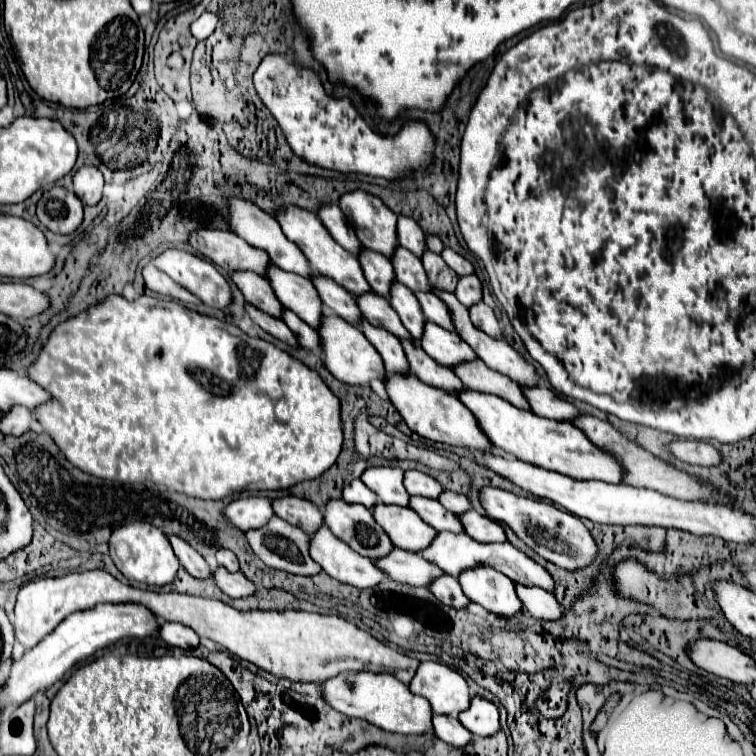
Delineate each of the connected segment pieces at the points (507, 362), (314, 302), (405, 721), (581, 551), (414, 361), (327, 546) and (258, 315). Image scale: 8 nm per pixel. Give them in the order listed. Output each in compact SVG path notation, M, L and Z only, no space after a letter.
M433 291L433 293L437 293L437 297L441 297L447 305L449 305L449 309L451 309L451 315L453 315L453 321L455 321L455 327L457 327L457 333L459 333L459 337L463 339L463 341L467 341L469 345L473 345L473 349L475 349L475 353L479 355L479 359L483 359L485 363L487 363L487 367L491 367L491 369L495 369L495 371L499 371L499 373L503 373L503 375L507 375L511 381L517 381L521 387L535 387L537 383L539 383L539 375L537 375L537 371L535 371L535 365L533 363L527 363L507 341L501 341L501 339L493 339L493 337L487 337L485 333L481 333L479 329L475 329L473 325L471 325L471 321L469 321L469 313L467 313L467 307L463 307L459 301L457 301L457 297L453 295L453 293L445 293L445 291Z
M271 265L267 273L269 273L269 283L275 295L279 297L279 301L287 309L291 309L297 317L301 317L309 327L317 329L323 317L323 301L315 285L309 279L295 273L281 271L275 265Z
M343 671L327 681L323 681L323 693L325 699L333 709L347 717L357 717L365 719L371 725L389 731L389 733L401 733L401 735L425 735L433 733L433 709L425 697L419 697L409 691L409 687L395 677L387 673L353 673L353 671Z
M485 487L481 491L481 503L493 521L501 521L503 525L511 527L519 539L523 539L533 551L537 551L543 559L555 563L557 567L563 567L569 571L585 569L593 563L599 551L593 535L583 525L583 521L577 515L557 509L551 503L537 501L531 497L519 497L495 487Z
M401 341L403 349L405 349L405 355L409 359L409 367L411 367L411 373L415 377L419 377L423 383L431 385L431 387L437 387L437 389L443 389L451 395L457 395L461 393L463 383L461 379L457 379L457 375L443 367L443 365L437 365L437 361L433 361L423 349L421 345L415 345L413 341Z
M321 527L311 537L309 553L327 575L357 589L369 589L389 579L389 575L377 569L373 559L349 549L349 545L335 537L329 527Z
M247 305L247 313L251 315L253 323L257 323L257 325L259 325L261 329L265 329L269 335L277 337L279 341L283 341L283 343L287 343L287 345L291 345L291 347L297 347L297 345L299 345L295 333L293 333L281 319L275 319L275 317L271 317L271 315L267 315L267 313L259 311L257 307L251 307L251 305Z

